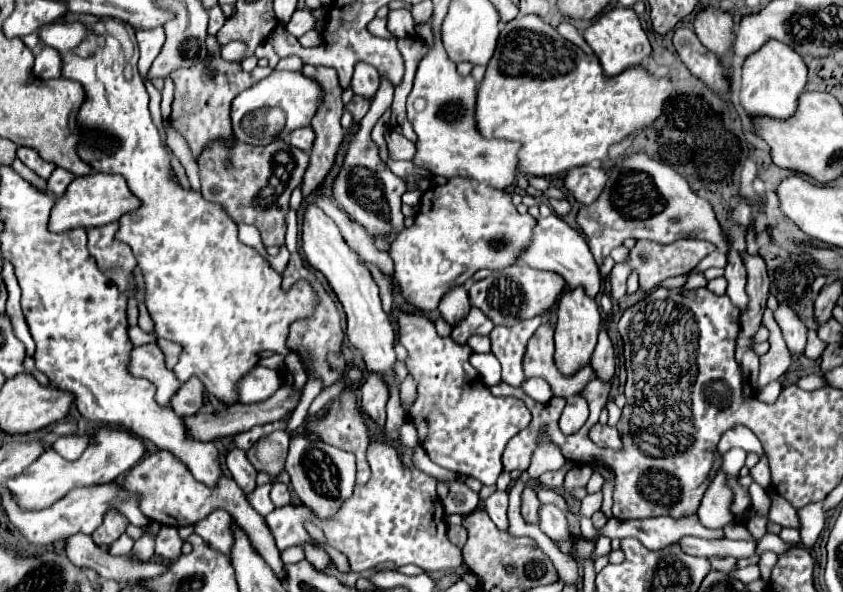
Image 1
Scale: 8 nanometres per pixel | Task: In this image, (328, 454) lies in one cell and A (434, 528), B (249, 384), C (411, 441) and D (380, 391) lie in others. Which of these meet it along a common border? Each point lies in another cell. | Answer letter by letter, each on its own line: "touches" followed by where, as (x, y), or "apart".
A: touches (335, 513)
B: apart
C: apart
D: apart

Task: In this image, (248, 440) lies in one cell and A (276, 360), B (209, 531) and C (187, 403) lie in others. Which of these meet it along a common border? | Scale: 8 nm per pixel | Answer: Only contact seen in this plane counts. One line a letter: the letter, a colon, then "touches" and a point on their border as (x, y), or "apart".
A: apart
B: apart
C: apart

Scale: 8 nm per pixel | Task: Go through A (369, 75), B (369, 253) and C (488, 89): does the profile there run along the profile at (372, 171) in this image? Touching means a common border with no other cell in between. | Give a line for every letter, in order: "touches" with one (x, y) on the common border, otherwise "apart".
A: touches (377, 87)
B: touches (349, 215)
C: apart

